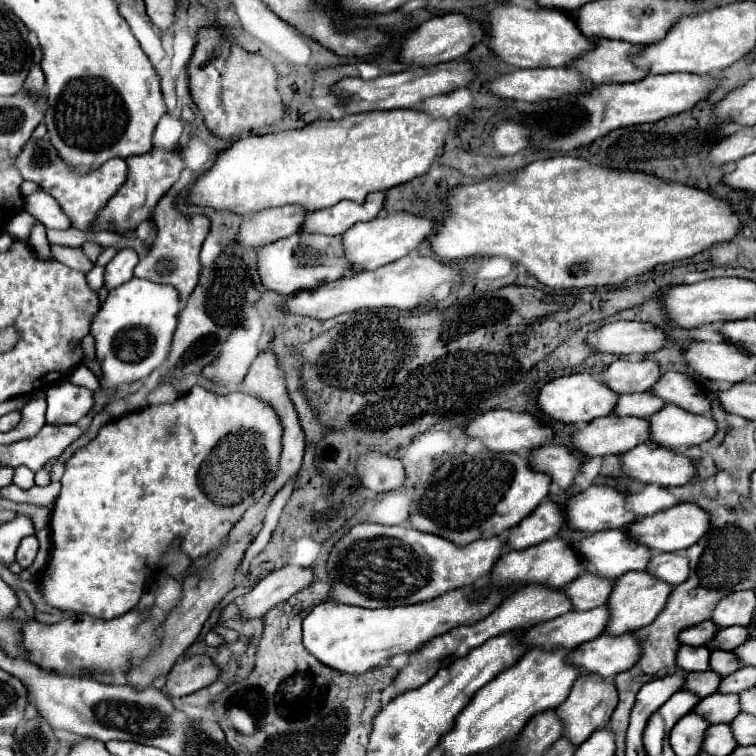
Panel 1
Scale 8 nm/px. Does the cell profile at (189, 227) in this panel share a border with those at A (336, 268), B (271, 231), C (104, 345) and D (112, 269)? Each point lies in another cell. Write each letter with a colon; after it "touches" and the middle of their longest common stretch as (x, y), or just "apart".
A: apart
B: apart
C: touches (162, 283)
D: touches (135, 266)

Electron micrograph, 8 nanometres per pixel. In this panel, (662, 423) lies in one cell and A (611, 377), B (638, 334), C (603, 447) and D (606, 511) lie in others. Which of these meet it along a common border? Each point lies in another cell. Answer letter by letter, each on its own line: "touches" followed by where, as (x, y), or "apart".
A: apart
B: apart
C: touches (648, 429)
D: apart

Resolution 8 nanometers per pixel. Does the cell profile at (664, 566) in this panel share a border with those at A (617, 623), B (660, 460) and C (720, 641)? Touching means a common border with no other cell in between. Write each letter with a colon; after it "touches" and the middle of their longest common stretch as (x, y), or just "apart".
A: touches (658, 579)
B: apart
C: apart

